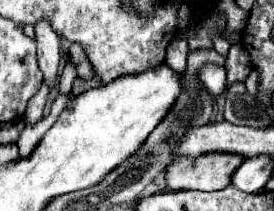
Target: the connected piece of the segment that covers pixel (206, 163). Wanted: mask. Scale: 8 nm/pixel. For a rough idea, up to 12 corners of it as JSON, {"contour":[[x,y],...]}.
{"contour":[[178,157],[166,169],[170,191],[220,191],[242,157]]}

